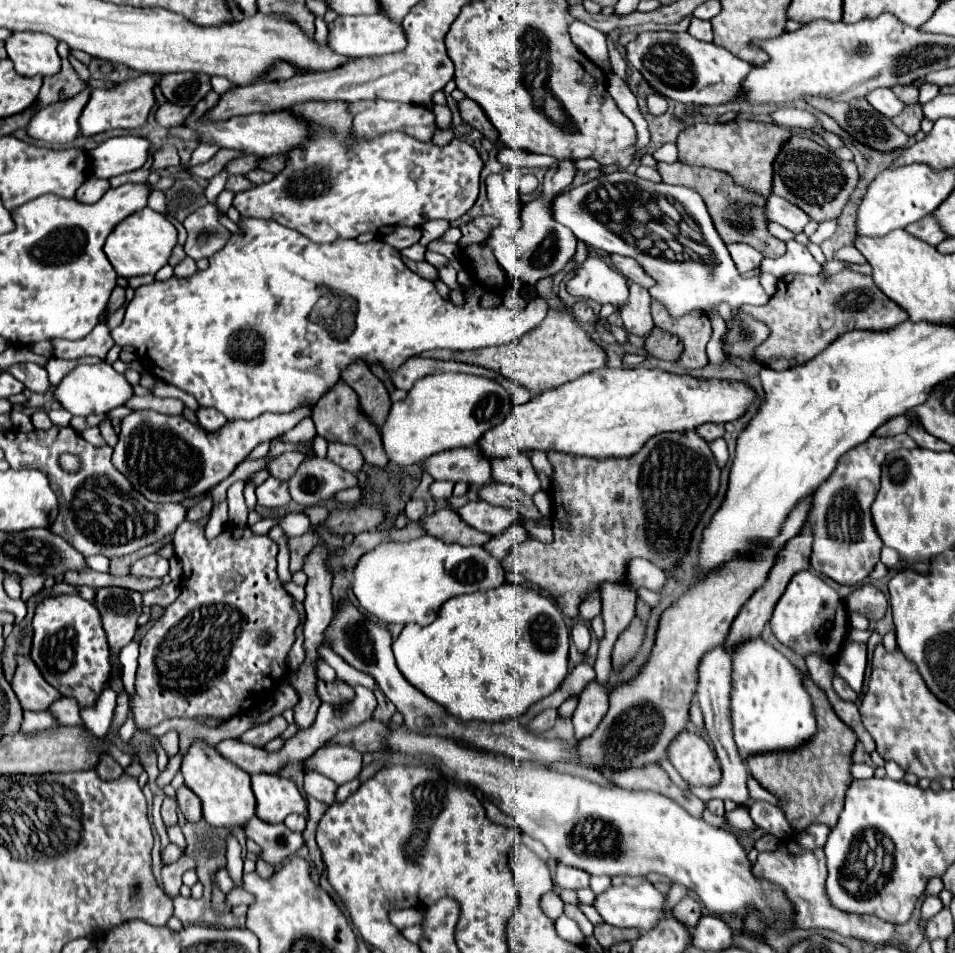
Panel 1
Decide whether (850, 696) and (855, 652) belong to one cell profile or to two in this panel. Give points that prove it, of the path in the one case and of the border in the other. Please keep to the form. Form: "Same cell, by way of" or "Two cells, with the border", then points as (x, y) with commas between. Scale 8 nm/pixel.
Two cells, with the border (835, 673), (838, 673), (857, 693), (861, 695)

